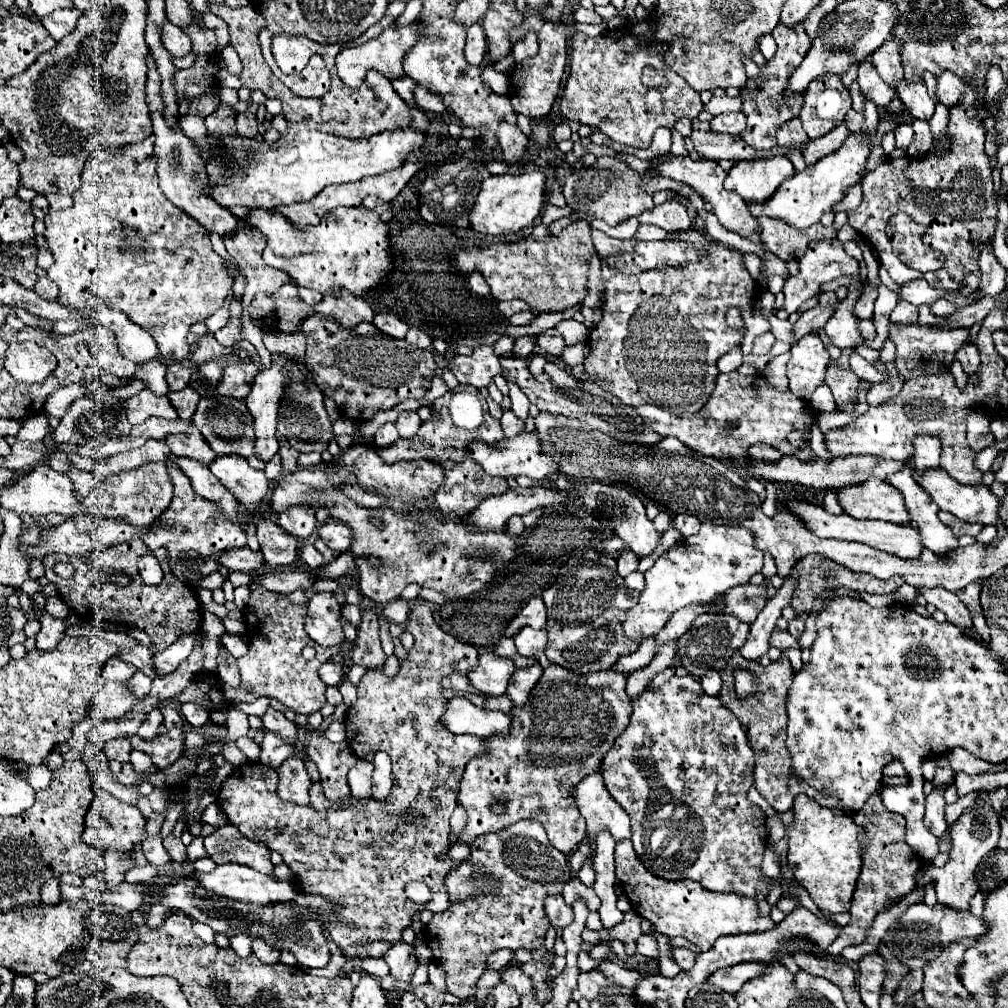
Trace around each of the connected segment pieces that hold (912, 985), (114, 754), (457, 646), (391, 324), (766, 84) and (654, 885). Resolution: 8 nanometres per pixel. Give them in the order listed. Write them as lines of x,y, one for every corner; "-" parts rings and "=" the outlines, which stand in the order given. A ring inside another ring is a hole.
915,968
915,970
911,970
911,972
903,978
901,986
897,988
897,992
895,992
895,996
893,996
895,1002
897,1002
897,1004
907,1002
907,998
911,998
915,992
921,990
921,986
923,986
923,970
921,970
921,968
=
115,738
105,744
105,754
109,760
129,762
129,752
131,752
131,744
127,738
=
423,598
411,602
411,612
405,628
413,634
415,644
407,654
407,660
401,662
399,674
389,678
383,670
367,670
361,682
357,684
357,702
347,710
347,742
355,752
377,752
385,750
393,762
393,790
389,800
383,802
355,802
349,808
333,806
329,814
317,814
313,806
293,806
281,802
277,794
277,772
271,766
261,762
245,762
227,776
217,794
217,804
225,810
229,824
253,840
263,842
269,850
275,850
283,856
285,864
293,870
293,884
299,892
323,894
333,900
335,912
321,912
325,928
329,930
333,942
345,950
351,944
363,944
373,940
399,942
401,932
411,926
413,914
423,909
433,913
445,912
451,908
449,894
445,888
445,876
453,870
453,862
447,858
449,852
449,816
457,806
457,786
467,762
475,756
481,756
487,750
487,740
479,736
457,736
451,734
443,724
443,712
447,700
443,696
441,680
443,676
461,672
469,674
477,668
479,652
475,646
463,644
453,636
445,634
433,620
431,608
-
413,880
419,880
431,888
433,898
428,903
417,904
405,896
405,886
=
377,312
373,324
381,332
385,332
385,334
389,334
393,338
405,338
405,334
407,334
407,322
403,318
399,318
399,316
391,314
391,312
=
779,24
779,26
773,30
773,38
775,38
775,42
777,42
777,52
775,52
775,56
773,56
773,58
767,62
767,66
761,70
761,76
759,76
755,82
747,80
745,88
741,90
741,96
743,96
743,114
747,116
747,128
745,128
745,132
741,134
741,138
743,138
749,146
753,146
755,150
769,150
769,148
773,148
773,146
777,144
777,140
775,140
777,128
779,128
783,122
799,116
799,110
801,110
801,98
791,98
789,102
785,102
785,100
781,98
781,90
785,90
785,86
787,86
787,82
789,82
789,74
791,74
791,72
801,64
801,60
805,58
811,42
809,42
803,26
795,26
793,30
789,30
789,28
785,28
785,26
=
621,840
615,848
615,854
617,854
617,880
623,894
629,898
635,912
653,924
655,932
667,934
669,938
681,936
697,944
701,950
709,950
719,936
765,932
775,926
769,916
759,916
755,898
739,896
733,892
729,894
709,892
693,880
671,882
665,878
657,878
643,866
643,862
633,850
631,840

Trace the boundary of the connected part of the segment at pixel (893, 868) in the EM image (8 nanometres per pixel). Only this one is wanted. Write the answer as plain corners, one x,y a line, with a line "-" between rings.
873,792
869,796
865,806
853,814
853,820
865,828
865,836
861,840
865,848
865,858
863,858
861,878
857,882
857,890
853,894
853,902
849,910
851,922
845,928
841,928
837,940
827,948
829,954
841,954
843,948
859,946
861,942
865,942
877,912
889,908
899,898
907,896
917,886
915,876
923,868
921,856
913,854
913,850
905,842
905,830
907,830
905,818
901,814
889,812
881,802
879,792

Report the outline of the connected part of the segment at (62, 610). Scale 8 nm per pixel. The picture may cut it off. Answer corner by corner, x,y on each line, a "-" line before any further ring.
45,596
45,610
53,614
55,618
67,618
69,614
69,608
65,606
65,602
59,596

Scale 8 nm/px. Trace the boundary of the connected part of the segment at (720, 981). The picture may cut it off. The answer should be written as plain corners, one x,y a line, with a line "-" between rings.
743,962
743,964
735,964
735,966
729,966
729,968
721,968
717,972
713,972
709,976
709,982
719,986
721,990
725,992
739,992
741,986
745,982
749,982
751,978
757,978
757,976
763,976
765,970
769,970
769,962

